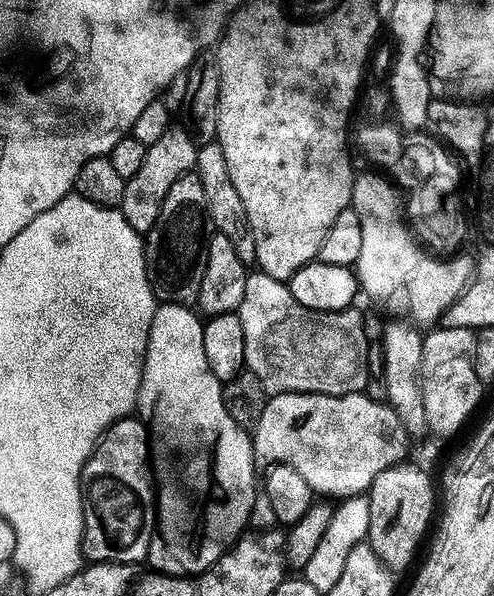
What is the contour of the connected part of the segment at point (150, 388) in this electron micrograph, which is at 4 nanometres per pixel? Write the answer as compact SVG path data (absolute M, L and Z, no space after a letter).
M161 304L154 315L154 323L150 327L150 343L148 354L144 360L144 374L140 388L140 405L152 416L150 433L154 438L154 449L164 460L164 470L158 473L158 528L156 536L152 538L152 549L148 552L148 561L151 568L157 573L166 573L169 577L191 577L198 573L205 573L222 555L232 548L234 542L249 528L252 519L252 508L258 496L258 466L256 455L252 452L252 437L234 419L230 419L230 411L226 411L224 402L224 385L210 371L210 363L206 359L206 343L204 342L205 322L186 305Z

